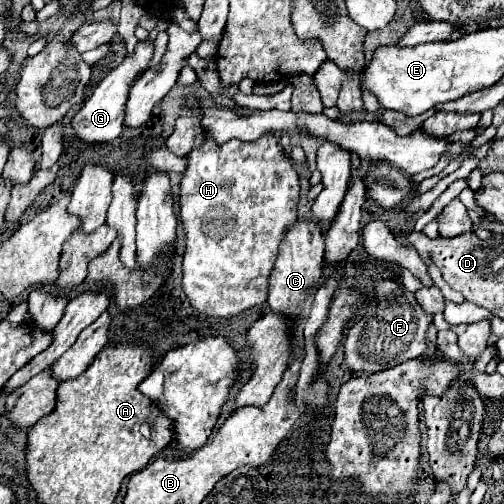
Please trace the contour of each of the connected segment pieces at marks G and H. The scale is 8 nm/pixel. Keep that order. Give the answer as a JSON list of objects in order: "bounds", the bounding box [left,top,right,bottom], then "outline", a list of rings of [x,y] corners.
[{"bounds":[70,39,152,145],"outline":[[[148,39],[140,41],[138,47],[136,47],[136,53],[128,55],[116,69],[112,69],[98,83],[98,87],[94,89],[90,99],[76,111],[76,115],[70,121],[76,137],[82,143],[88,143],[88,145],[92,145],[92,143],[108,143],[108,141],[114,141],[114,139],[120,137],[122,121],[124,121],[124,105],[126,105],[126,99],[128,99],[130,85],[138,77],[138,73],[148,67],[150,57],[152,57],[152,41],[148,41]]]},{"bounds":[180,135,298,319],"outline":[[[264,135],[256,143],[230,139],[224,145],[206,139],[198,149],[190,151],[188,167],[180,181],[180,219],[186,233],[182,289],[192,309],[206,317],[226,319],[254,305],[266,303],[268,281],[276,263],[278,247],[288,227],[296,221],[298,193],[298,173],[274,135]]]}]

